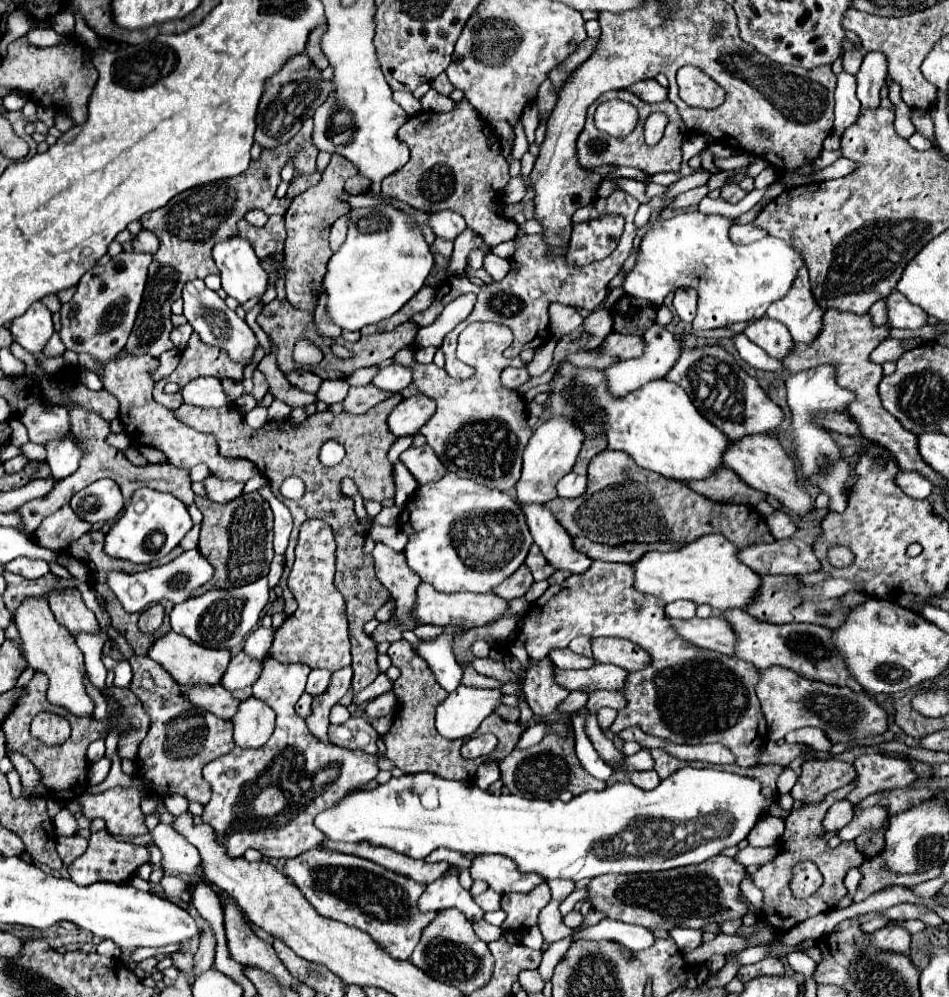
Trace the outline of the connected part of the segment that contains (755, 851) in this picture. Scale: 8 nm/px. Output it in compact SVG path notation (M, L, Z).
M770 845L770 847L764 847L764 849L758 849L758 847L744 847L740 849L740 853L736 855L736 861L742 863L744 867L748 865L764 865L764 863L770 863L776 855L778 855L780 847L778 845Z

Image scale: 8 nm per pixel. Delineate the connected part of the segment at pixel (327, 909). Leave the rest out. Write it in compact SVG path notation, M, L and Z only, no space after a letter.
M316 847L296 859L288 859L282 873L302 891L320 915L366 931L384 951L388 951L388 955L396 959L408 959L412 955L422 929L436 917L436 913L422 915L416 907L424 885L356 855Z

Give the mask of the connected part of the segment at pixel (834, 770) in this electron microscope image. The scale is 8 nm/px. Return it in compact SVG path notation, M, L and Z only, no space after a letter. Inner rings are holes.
M806 747L806 761L802 765L802 773L790 791L792 799L802 801L804 805L820 803L828 793L856 779L856 769L852 763L840 761L836 757L816 759L812 753L814 751Z

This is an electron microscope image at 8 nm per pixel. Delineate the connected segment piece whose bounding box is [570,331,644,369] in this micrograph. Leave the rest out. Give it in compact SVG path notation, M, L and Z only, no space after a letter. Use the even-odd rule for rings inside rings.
M612 331L596 349L578 351L570 355L570 361L578 367L600 367L606 369L612 363L624 359L636 359L644 353L644 339L638 335L622 335Z

